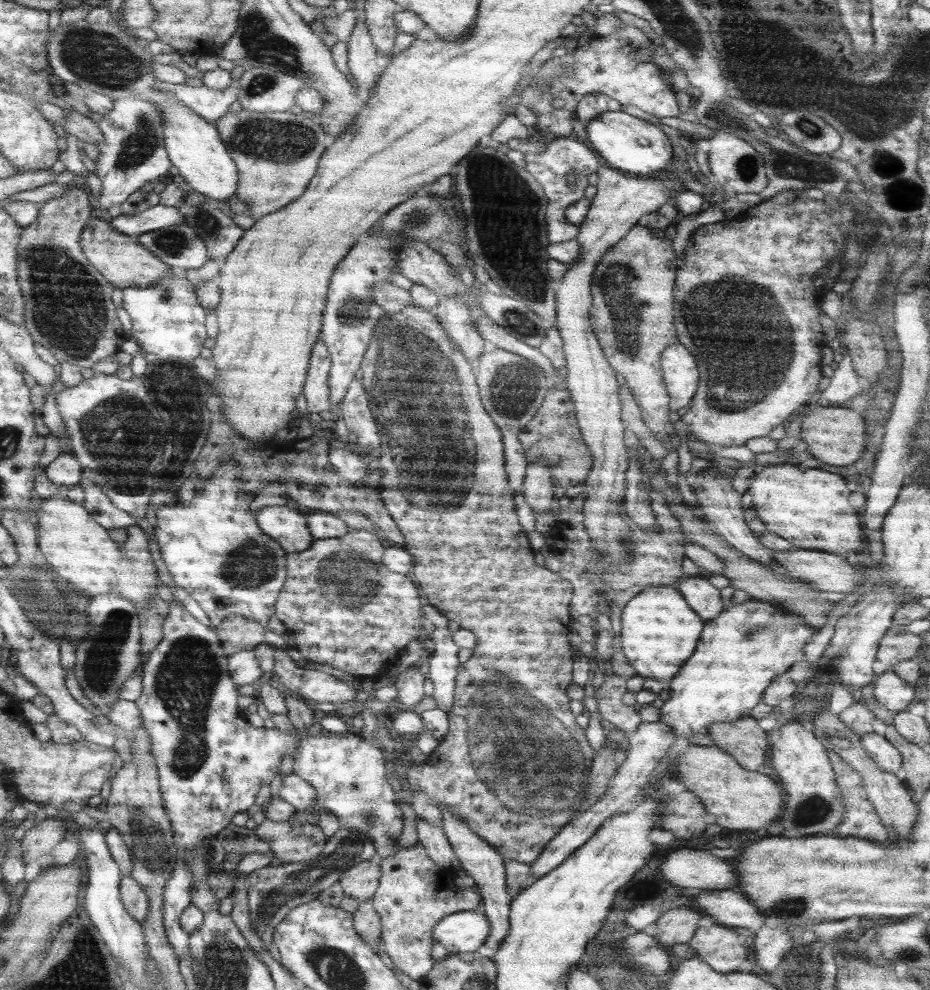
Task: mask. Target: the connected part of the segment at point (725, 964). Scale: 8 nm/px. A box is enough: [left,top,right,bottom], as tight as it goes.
[687,927,747,972]

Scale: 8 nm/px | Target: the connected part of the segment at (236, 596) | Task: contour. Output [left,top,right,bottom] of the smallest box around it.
[151,464,287,628]

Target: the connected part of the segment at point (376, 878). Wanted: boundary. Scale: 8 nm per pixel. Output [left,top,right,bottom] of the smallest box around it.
[338,860,380,904]

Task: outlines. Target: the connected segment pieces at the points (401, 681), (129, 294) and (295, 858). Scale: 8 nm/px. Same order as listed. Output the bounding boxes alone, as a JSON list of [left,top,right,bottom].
[[395,667,428,711],[122,267,208,362],[254,820,327,865]]

